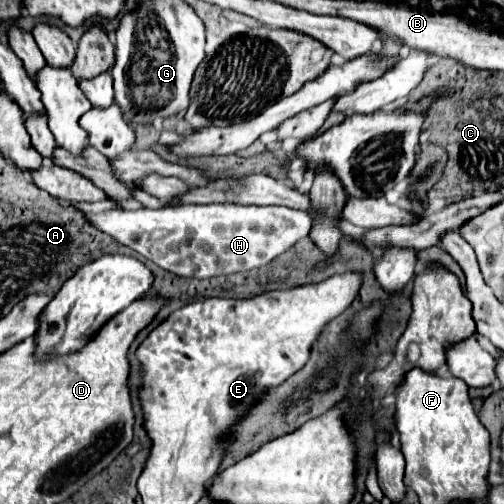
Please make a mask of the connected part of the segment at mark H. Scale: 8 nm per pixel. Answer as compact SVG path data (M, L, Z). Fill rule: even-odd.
M184 204L184 206L166 206L160 210L112 210L104 214L86 214L90 224L120 244L140 252L144 258L152 260L160 268L190 278L212 278L230 272L246 272L270 264L274 258L292 248L298 240L306 238L312 228L312 216L308 210L296 210L288 206L240 206L240 204Z

